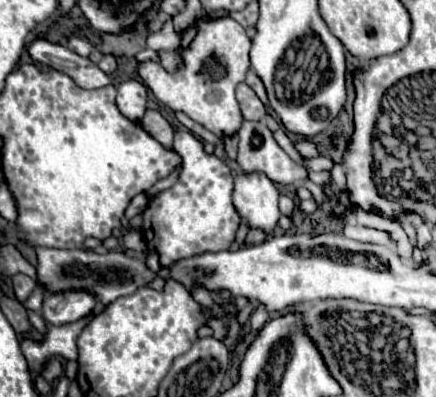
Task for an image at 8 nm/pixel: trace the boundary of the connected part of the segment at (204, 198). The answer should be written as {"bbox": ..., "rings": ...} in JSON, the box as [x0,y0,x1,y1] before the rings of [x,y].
{"bbox":[143,132,239,264],"rings":[[[177,132],[173,142],[175,152],[183,160],[179,180],[165,192],[153,196],[143,212],[143,236],[149,246],[159,252],[161,264],[195,256],[201,252],[229,250],[239,230],[239,214],[233,206],[233,176],[231,170],[213,154],[203,150],[203,142],[191,132]]]}

